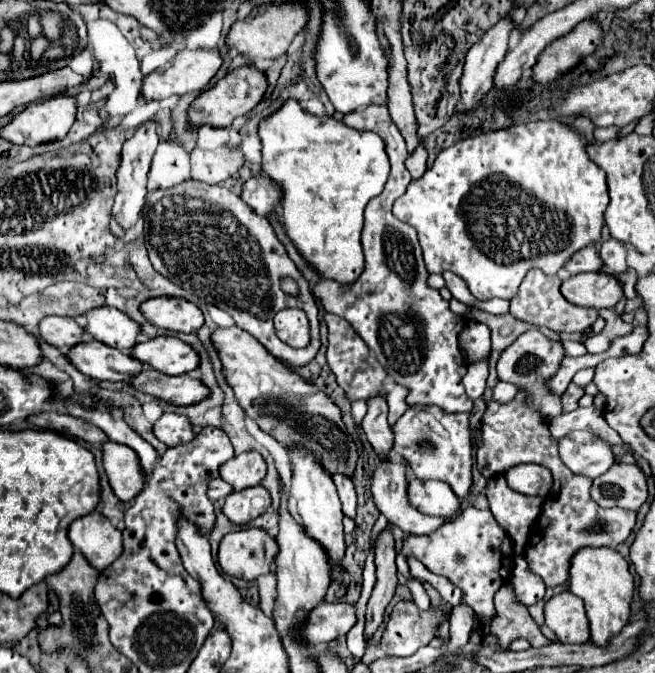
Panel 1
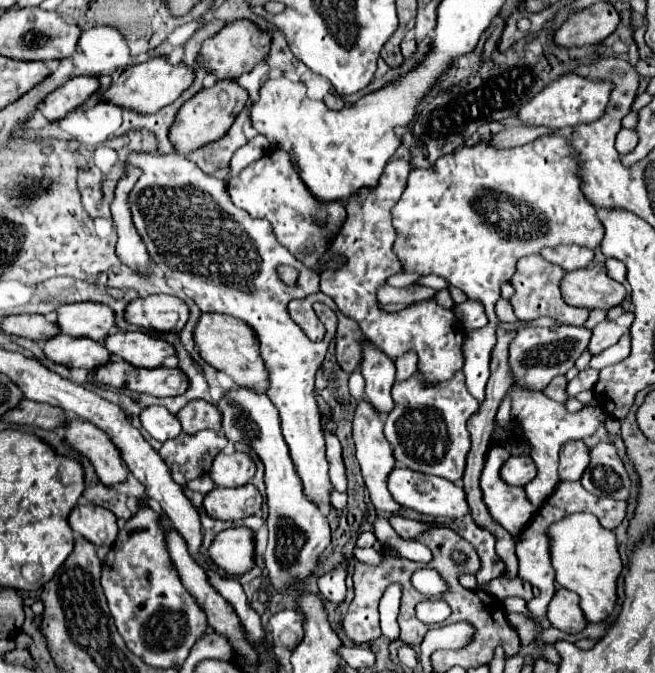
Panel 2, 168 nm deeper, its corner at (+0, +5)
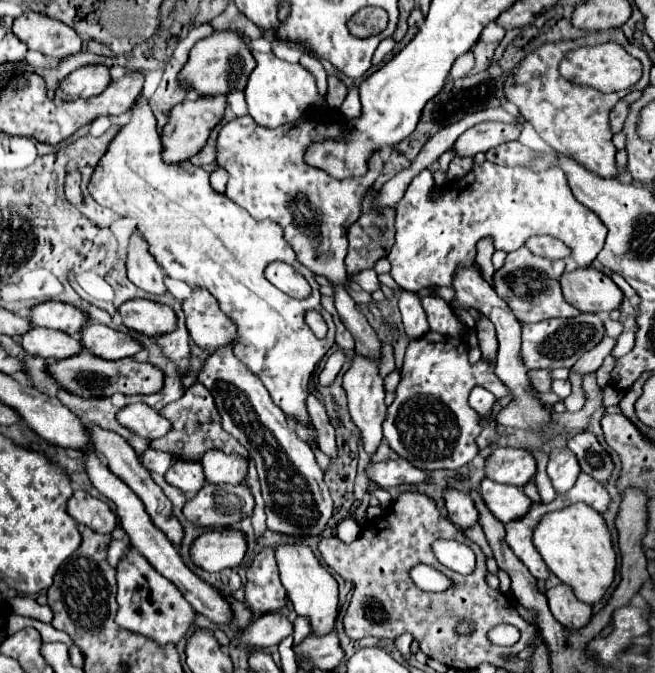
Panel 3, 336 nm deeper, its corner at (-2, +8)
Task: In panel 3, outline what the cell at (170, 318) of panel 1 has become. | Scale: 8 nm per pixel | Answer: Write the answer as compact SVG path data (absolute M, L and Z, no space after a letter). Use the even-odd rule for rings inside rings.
M131 299L119 307L119 313L129 329L147 337L171 333L177 329L177 315L169 305L151 299Z

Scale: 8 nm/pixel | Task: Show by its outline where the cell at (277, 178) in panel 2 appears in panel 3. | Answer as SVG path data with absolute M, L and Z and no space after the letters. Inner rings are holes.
M307 113L307 117L299 123L287 123L281 125L277 129L267 129L257 125L251 115L245 117L237 117L231 123L227 123L219 137L217 137L217 163L219 167L225 167L229 171L229 183L227 183L227 191L225 195L235 201L237 205L241 205L243 209L249 211L249 215L257 221L261 219L271 219L275 223L279 223L285 231L285 239L287 243L293 247L297 261L305 267L309 267L315 275L323 275L327 279L331 279L335 283L335 307L337 313L343 321L343 325L351 331L351 335L355 337L355 353L357 355L367 355L369 359L375 359L375 363L381 365L381 357L383 357L383 347L381 341L375 333L375 329L367 323L365 315L357 309L355 301L349 297L349 293L343 289L343 285L347 285L347 275L345 275L345 255L347 255L347 229L351 227L351 223L357 221L359 213L361 213L361 199L365 195L365 191L375 183L383 161L377 155L371 157L369 163L369 171L365 177L361 179L331 179L327 173L309 167L303 161L303 153L307 149L309 143L313 141L321 141L323 137L331 135L337 137L341 133L339 125L331 119L331 113Z

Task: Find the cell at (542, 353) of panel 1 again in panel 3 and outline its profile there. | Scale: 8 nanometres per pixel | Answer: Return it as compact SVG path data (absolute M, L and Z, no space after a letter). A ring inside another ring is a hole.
M581 313L571 319L547 319L539 323L529 323L523 325L521 357L529 369L557 369L557 367L571 369L573 363L577 363L577 359L583 353L593 349L603 335L605 327L601 319L591 313Z

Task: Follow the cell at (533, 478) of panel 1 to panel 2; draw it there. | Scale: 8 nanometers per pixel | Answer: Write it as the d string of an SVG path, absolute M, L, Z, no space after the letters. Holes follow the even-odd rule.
M509 456L509 460L499 470L501 480L505 480L511 486L525 486L535 478L535 474L537 468L531 456Z

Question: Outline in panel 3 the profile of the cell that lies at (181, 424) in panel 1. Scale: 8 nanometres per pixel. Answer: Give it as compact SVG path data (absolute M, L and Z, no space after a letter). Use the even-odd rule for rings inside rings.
M133 403L133 405L127 405L123 407L119 413L117 413L117 421L131 429L133 433L137 435L143 435L143 437L149 437L149 439L157 439L157 437L163 437L169 429L171 429L171 421L163 419L159 415L159 411L151 409L149 405L145 403Z

